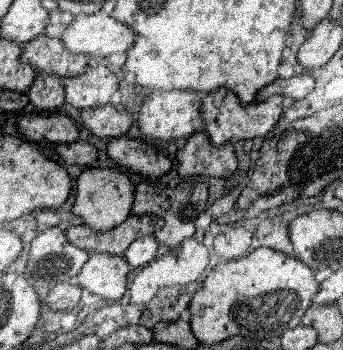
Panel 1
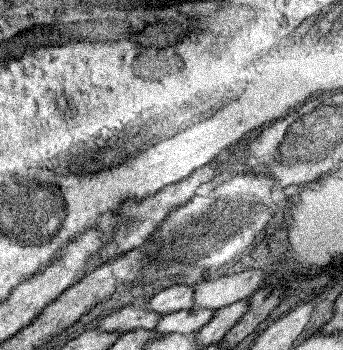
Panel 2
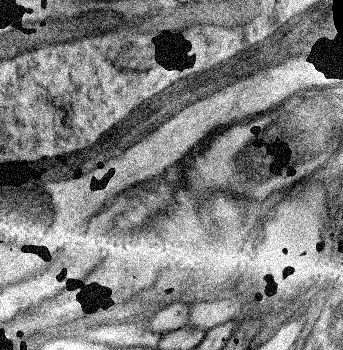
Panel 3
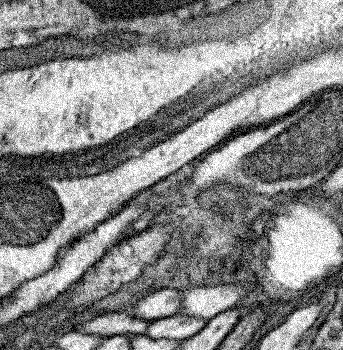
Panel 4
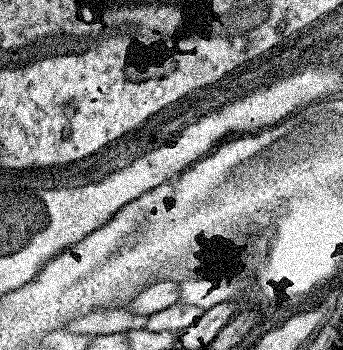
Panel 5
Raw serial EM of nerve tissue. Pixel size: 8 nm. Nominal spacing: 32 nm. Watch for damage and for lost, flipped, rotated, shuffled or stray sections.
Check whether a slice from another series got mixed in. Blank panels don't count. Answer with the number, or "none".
1

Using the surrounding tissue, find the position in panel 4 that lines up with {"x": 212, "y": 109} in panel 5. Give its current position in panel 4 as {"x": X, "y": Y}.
{"x": 220, "y": 103}

